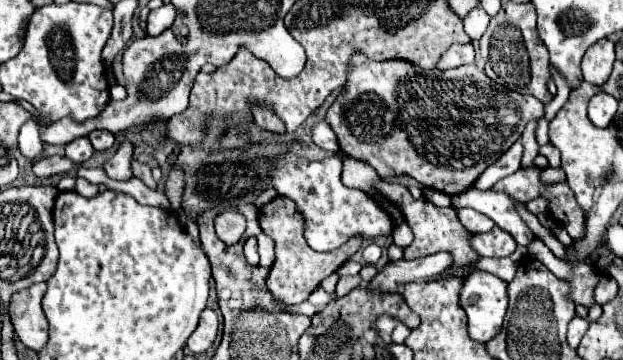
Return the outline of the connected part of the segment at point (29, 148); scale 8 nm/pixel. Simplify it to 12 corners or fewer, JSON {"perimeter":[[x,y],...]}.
{"perimeter":[[27,121],[19,133],[19,149],[29,161],[43,155],[39,123]]}

